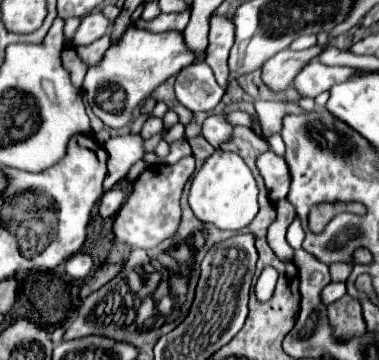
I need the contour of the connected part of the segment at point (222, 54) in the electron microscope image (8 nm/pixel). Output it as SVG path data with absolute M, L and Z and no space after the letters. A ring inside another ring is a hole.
M212 16L210 18L210 44L206 64L214 68L216 80L222 88L228 88L228 52L234 42L234 24L228 18Z

